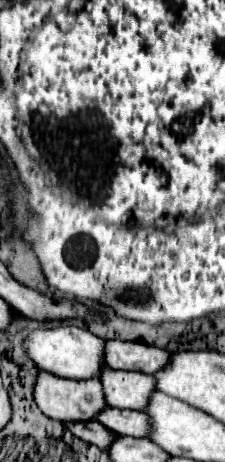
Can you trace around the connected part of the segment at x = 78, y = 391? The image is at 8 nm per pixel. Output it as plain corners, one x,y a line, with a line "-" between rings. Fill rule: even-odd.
40,370
34,382
34,404
42,410
44,416
60,422
86,422
96,416
100,408
104,408
104,396
100,396
100,382
96,378
90,380
70,380
70,378
60,378
50,372

